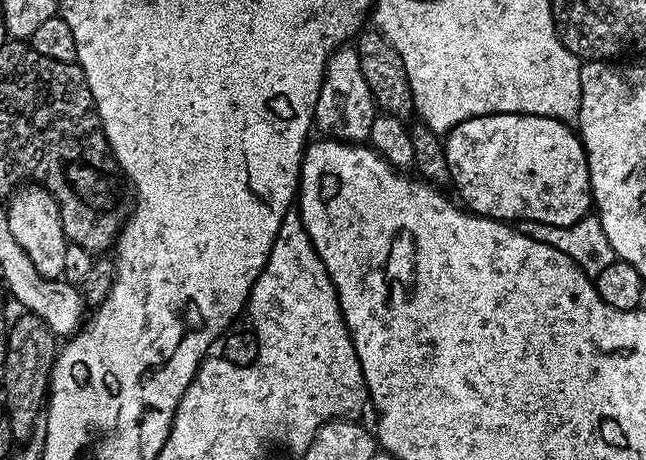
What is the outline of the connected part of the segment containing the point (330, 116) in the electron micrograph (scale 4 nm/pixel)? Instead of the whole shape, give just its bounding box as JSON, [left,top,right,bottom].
[314,47,378,142]

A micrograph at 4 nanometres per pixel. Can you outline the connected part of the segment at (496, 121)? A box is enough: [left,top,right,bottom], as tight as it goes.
[443,112,593,226]

